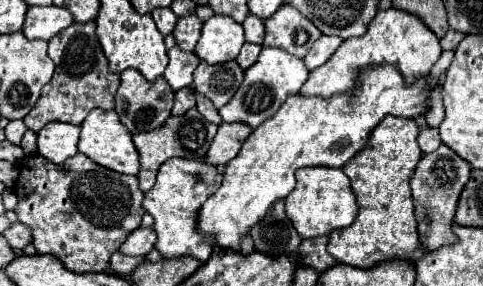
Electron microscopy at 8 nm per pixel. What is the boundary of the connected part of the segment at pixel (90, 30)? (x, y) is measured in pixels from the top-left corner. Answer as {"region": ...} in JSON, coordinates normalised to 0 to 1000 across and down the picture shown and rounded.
{"region":[[[195,70],[178,84],[153,77],[116,119],[99,154],[99,196],[116,224],[116,252],[108,280],[87,308],[79,357],[50,413],[50,434],[70,462],[83,462],[99,427],[141,427],[166,441],[190,378],[232,385],[248,259],[228,259],[224,245],[224,210],[199,133]]]}

